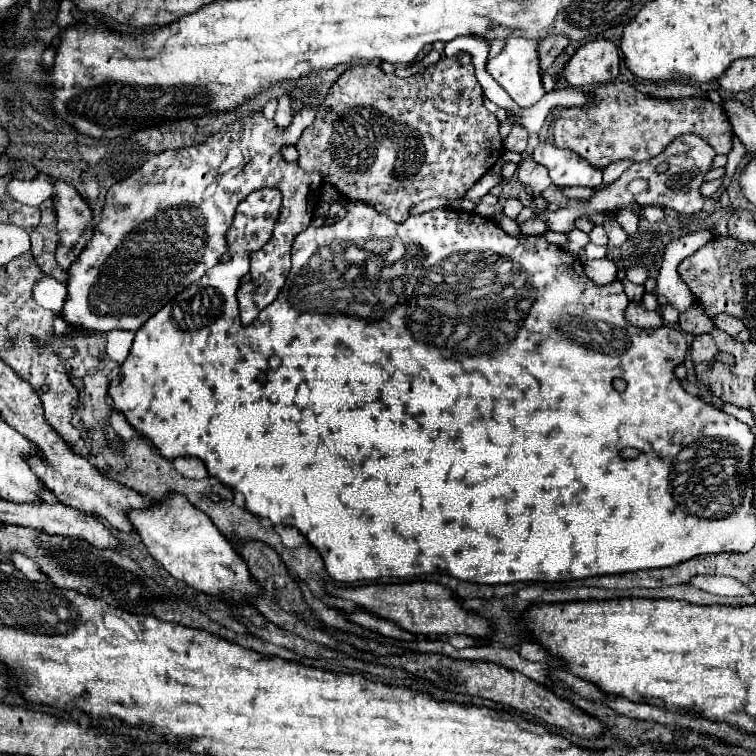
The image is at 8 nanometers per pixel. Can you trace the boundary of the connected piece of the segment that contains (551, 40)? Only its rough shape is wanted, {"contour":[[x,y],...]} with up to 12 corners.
{"contour":[[567,36],[539,42],[539,62],[547,70],[569,44]]}

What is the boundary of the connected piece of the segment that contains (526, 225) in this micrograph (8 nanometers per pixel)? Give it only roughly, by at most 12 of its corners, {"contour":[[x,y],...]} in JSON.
{"contour":[[541,214],[519,226],[527,235],[542,235],[548,230]]}

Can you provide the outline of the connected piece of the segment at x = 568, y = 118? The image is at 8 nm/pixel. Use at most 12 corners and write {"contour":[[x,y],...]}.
{"contour":[[625,82],[563,108],[553,144],[603,170],[655,156],[677,132],[717,154],[733,130],[705,96],[651,98]]}

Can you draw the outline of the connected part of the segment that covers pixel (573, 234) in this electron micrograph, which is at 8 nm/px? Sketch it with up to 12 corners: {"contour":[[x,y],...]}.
{"contour":[[581,230],[569,232],[565,250],[577,254],[587,246],[587,234]]}

